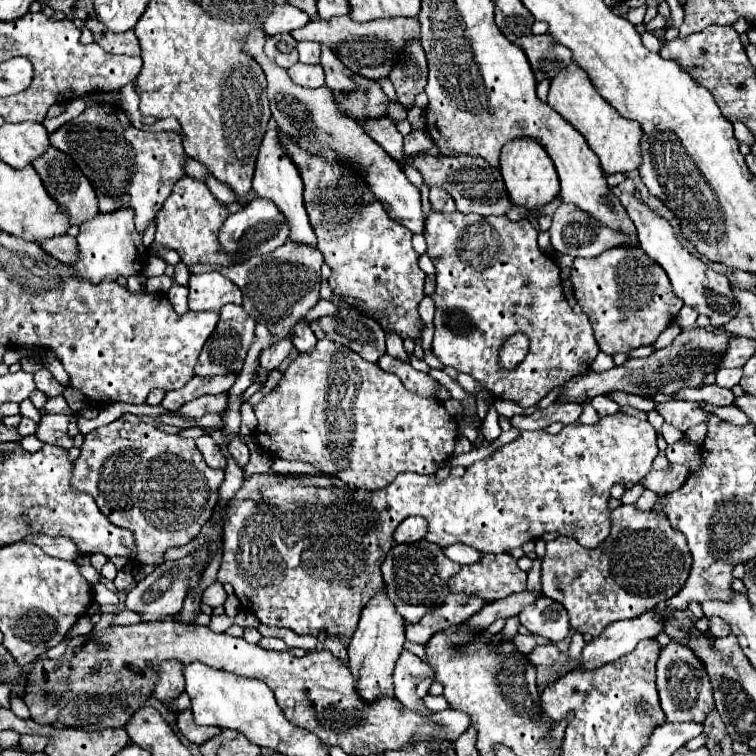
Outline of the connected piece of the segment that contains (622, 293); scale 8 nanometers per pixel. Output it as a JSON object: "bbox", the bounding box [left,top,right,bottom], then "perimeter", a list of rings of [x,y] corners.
{"bbox":[570,246,684,356],"perimeter":[[[640,246],[610,248],[596,258],[576,258],[570,268],[570,282],[578,306],[592,322],[598,348],[610,356],[654,344],[684,304],[672,292],[664,268]]]}

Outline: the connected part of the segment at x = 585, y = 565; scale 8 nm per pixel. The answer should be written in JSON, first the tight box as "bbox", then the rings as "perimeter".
{"bbox":[542,506,692,636],"perimeter":[[[618,506],[612,512],[612,532],[608,540],[596,548],[588,550],[576,540],[558,536],[546,544],[546,556],[542,560],[542,592],[544,596],[560,602],[570,616],[572,628],[580,634],[600,636],[600,632],[616,622],[626,618],[636,618],[656,604],[670,600],[686,582],[692,566],[692,556],[686,546],[686,536],[670,526],[670,520],[662,512],[642,512],[636,506]]]}

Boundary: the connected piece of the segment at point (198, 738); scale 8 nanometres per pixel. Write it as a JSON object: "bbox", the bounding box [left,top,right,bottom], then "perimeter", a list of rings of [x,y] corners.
{"bbox":[178,710,222,744],"perimeter":[[[184,710],[178,714],[178,728],[194,744],[202,744],[202,742],[206,742],[222,732],[216,726],[198,726],[192,718],[192,710]]]}

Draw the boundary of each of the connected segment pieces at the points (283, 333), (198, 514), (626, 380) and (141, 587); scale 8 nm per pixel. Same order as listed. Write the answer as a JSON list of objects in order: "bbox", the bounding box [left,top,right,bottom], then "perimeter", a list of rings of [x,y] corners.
[{"bbox":[192,240,324,340],"perimeter":[[[286,240],[280,248],[276,248],[270,254],[264,256],[252,256],[246,262],[232,266],[232,268],[220,268],[220,266],[192,266],[192,274],[200,272],[212,272],[220,270],[226,278],[230,278],[242,292],[244,292],[244,304],[242,308],[254,318],[256,322],[262,322],[268,326],[268,330],[276,340],[282,340],[290,334],[292,326],[306,316],[306,312],[316,304],[318,288],[320,288],[320,266],[324,264],[324,256],[318,248],[312,248],[308,244],[298,244],[292,240]]]},{"bbox":[72,420,224,566],"perimeter":[[[116,420],[112,424],[100,426],[84,436],[84,444],[72,470],[74,492],[86,492],[94,498],[100,512],[120,528],[134,534],[134,566],[158,566],[164,562],[164,554],[170,548],[186,546],[200,534],[200,528],[210,520],[214,506],[218,504],[218,488],[224,480],[224,470],[210,468],[196,442],[192,438],[180,438],[178,434],[166,434],[152,424],[130,424],[126,420]]]},{"bbox":[558,328,728,404],"perimeter":[[[704,328],[686,330],[670,346],[652,352],[648,358],[630,358],[620,368],[614,366],[612,370],[606,370],[600,374],[586,372],[584,376],[572,378],[568,384],[564,384],[558,402],[584,404],[586,400],[592,400],[598,394],[608,394],[608,392],[616,392],[616,390],[624,390],[630,394],[640,394],[644,398],[652,398],[658,392],[658,388],[664,394],[674,394],[674,392],[682,390],[684,386],[698,388],[702,384],[702,378],[708,372],[718,370],[720,354],[724,352],[726,344],[728,344],[728,334],[724,334],[724,332],[716,332],[716,330],[708,332]]]},{"bbox":[126,556,194,622],"perimeter":[[[184,556],[180,560],[172,560],[172,562],[164,562],[162,566],[158,566],[152,574],[148,574],[144,580],[140,580],[126,596],[126,608],[140,614],[144,622],[160,622],[166,620],[174,614],[180,612],[188,586],[186,580],[194,574],[194,558],[192,556]]]}]

